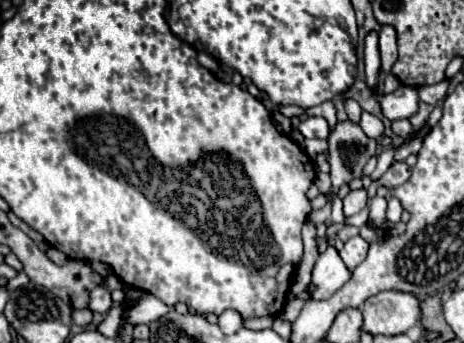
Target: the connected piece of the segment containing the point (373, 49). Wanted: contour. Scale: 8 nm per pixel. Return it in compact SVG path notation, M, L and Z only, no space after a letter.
M371 32L365 38L365 72L367 72L367 84L375 86L379 76L379 48L377 48L377 34Z

